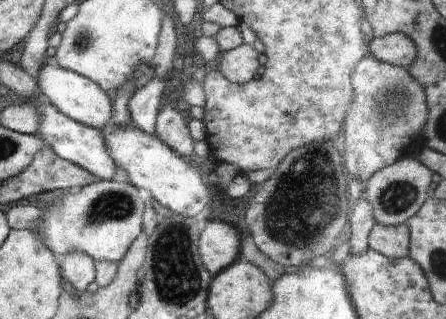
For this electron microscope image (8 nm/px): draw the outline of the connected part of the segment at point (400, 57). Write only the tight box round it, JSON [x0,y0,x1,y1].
[369,32,415,67]

